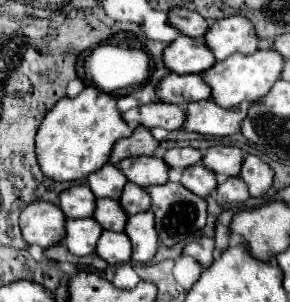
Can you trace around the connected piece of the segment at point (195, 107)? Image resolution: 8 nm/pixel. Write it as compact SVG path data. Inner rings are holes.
M212 99L188 103L188 117L186 117L186 129L210 135L210 137L228 137L234 133L240 133L242 119L248 115L248 103L232 109L224 109L216 105Z

